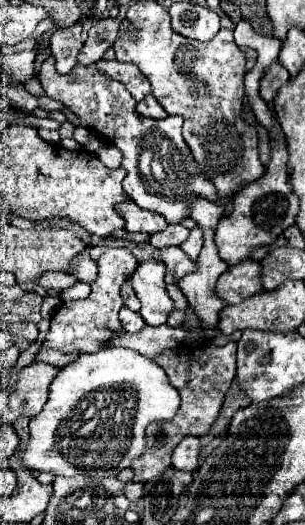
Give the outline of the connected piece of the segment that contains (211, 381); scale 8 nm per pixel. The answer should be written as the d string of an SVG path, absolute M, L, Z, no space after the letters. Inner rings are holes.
M227 343L225 347L181 345L173 351L165 351L163 355L157 357L157 363L165 369L169 383L181 393L181 407L171 421L157 421L147 427L147 449L131 465L131 469L135 471L133 481L147 483L147 481L159 477L163 471L167 471L171 467L171 453L183 437L187 437L187 435L203 437L211 429L213 421L219 417L225 395L235 377L235 351L237 351L235 343Z

